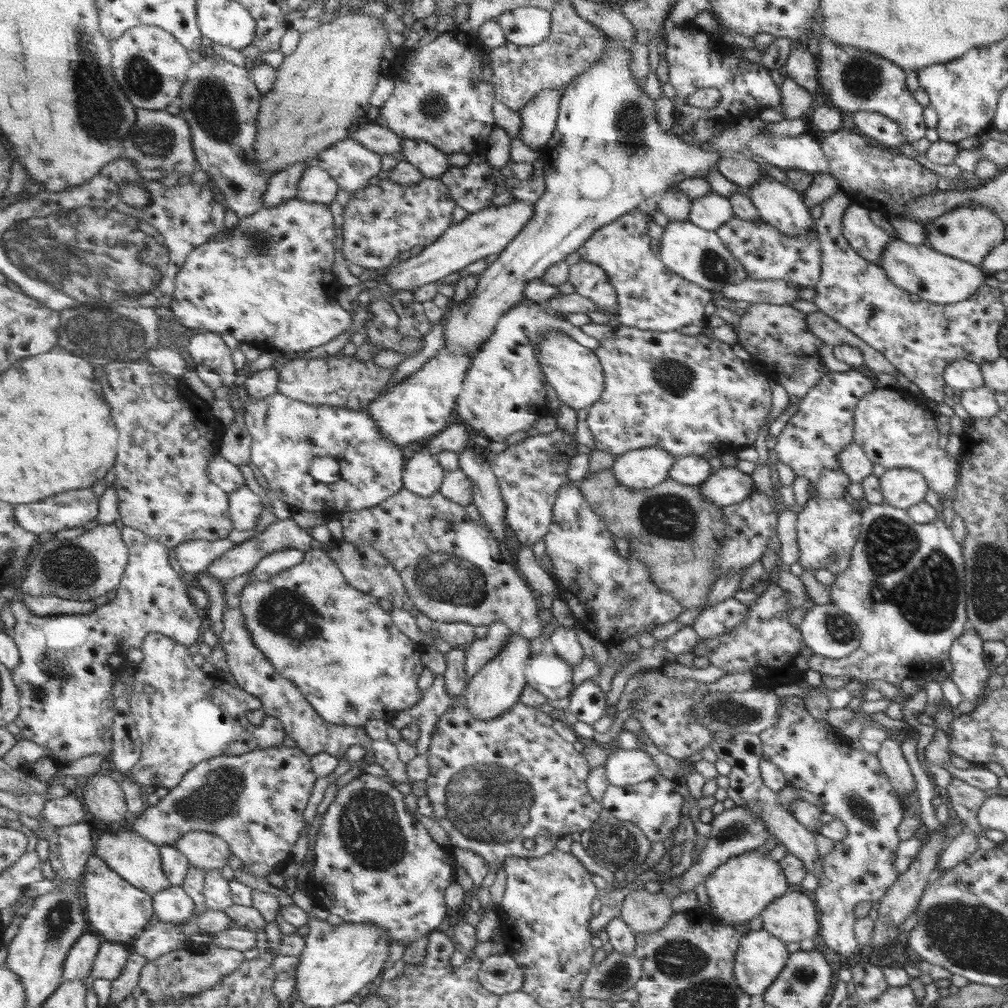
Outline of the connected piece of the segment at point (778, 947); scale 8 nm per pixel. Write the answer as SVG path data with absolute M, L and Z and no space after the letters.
M749 930L741 940L739 940L739 948L735 952L735 964L733 964L733 972L735 972L735 982L739 984L739 988L743 992L747 992L751 998L759 1000L761 994L765 992L765 988L779 976L779 972L783 970L783 966L789 960L789 952L787 952L787 944L775 936L771 936L767 930Z

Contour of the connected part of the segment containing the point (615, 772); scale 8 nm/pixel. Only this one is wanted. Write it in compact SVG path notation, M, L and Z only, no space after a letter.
M615 750L607 756L605 774L607 782L613 786L631 786L643 784L659 774L659 766L655 764L653 756L645 750Z

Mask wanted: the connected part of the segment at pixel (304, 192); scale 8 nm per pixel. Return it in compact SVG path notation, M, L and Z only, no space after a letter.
M309 166L299 184L297 200L331 206L335 202L339 190L341 188L337 186L337 182L333 180L333 176L327 170L323 170L321 166Z

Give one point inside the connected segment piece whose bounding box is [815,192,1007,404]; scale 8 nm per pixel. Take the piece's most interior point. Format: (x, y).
(920, 339)

